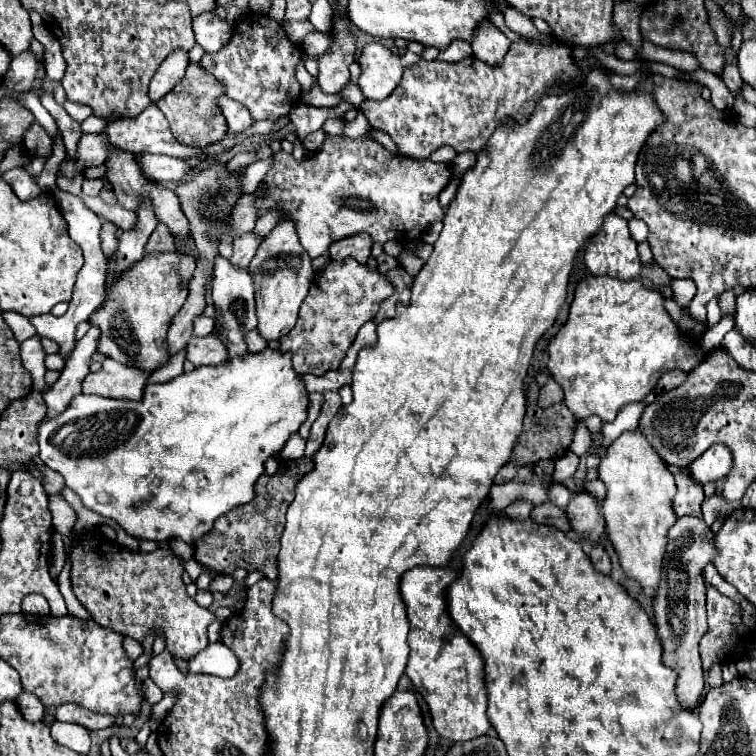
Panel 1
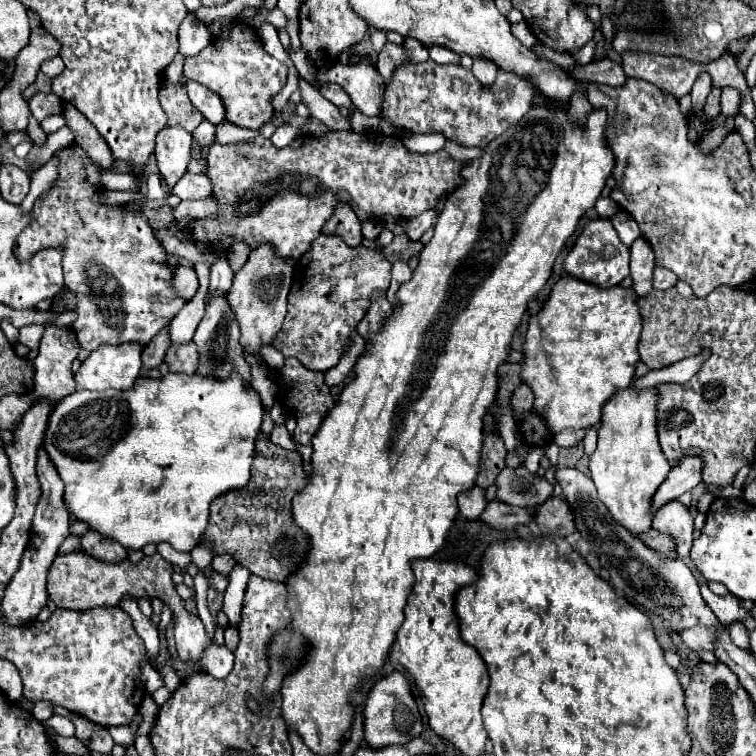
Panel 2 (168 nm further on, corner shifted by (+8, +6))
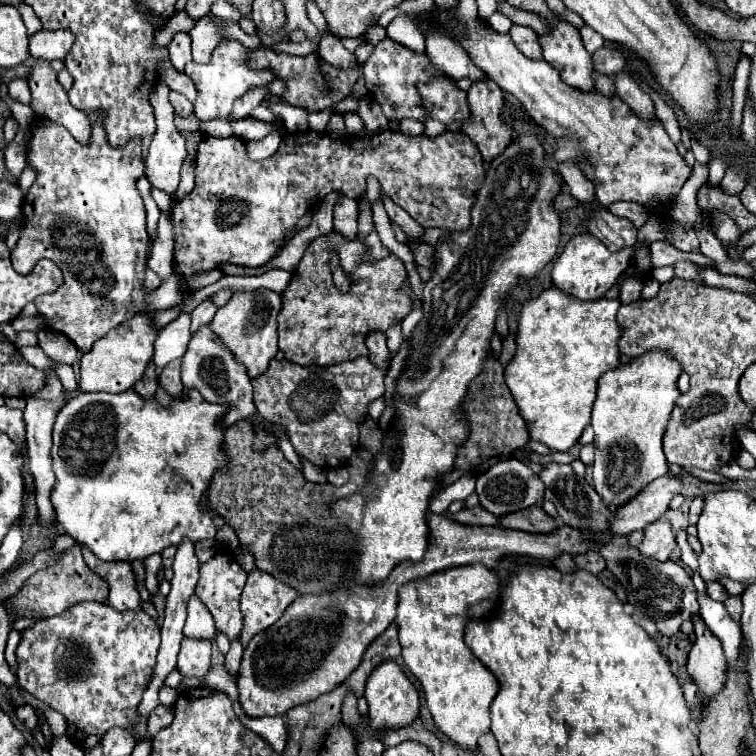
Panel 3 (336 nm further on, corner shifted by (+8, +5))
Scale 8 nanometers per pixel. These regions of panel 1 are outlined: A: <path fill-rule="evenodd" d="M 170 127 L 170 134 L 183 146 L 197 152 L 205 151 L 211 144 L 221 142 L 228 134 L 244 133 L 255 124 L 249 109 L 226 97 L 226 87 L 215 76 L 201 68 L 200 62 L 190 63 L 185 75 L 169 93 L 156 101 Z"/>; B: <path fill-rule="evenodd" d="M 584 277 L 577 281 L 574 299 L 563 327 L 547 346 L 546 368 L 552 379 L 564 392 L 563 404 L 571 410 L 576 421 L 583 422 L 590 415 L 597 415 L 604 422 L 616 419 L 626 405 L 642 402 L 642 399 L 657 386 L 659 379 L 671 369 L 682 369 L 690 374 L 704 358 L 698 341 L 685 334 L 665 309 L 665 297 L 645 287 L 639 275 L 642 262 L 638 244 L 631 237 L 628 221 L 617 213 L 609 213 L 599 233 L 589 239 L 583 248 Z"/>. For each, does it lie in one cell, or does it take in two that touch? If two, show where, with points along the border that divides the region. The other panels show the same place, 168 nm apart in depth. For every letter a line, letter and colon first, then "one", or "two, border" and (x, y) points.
A: two, border (225, 96), (220, 96), (216, 100), (216, 105), (224, 117), (228, 133)
B: two, border (587, 273), (606, 274), (622, 280), (638, 278)

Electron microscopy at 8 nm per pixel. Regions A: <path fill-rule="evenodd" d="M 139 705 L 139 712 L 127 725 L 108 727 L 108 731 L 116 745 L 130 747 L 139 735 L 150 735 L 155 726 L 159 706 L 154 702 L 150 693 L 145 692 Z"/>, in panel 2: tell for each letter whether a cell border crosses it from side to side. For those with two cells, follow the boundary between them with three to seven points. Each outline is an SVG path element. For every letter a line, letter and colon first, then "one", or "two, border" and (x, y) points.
A: two, border (140, 712), (142, 720), (136, 729), (135, 738)

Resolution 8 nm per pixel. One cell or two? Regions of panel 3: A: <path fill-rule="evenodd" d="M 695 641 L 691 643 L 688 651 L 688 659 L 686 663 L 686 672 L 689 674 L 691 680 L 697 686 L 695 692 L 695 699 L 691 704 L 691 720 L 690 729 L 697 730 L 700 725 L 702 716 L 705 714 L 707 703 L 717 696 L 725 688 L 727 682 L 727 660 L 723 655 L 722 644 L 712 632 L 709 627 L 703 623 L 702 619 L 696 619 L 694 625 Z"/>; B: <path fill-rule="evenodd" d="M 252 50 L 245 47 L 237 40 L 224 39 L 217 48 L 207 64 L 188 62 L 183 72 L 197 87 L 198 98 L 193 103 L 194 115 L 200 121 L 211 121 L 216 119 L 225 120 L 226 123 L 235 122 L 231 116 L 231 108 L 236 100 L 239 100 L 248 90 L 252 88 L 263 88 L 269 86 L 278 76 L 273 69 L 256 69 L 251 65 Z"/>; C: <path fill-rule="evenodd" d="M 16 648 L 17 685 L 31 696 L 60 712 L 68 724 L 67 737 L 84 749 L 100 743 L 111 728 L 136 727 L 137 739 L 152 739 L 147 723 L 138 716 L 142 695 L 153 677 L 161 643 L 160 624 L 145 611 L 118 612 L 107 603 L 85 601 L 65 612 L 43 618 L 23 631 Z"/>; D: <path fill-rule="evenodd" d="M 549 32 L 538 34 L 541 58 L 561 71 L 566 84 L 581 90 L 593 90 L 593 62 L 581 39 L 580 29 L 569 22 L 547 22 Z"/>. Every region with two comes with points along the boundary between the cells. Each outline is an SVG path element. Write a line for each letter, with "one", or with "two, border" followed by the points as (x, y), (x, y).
A: one
B: one
C: one
D: one

